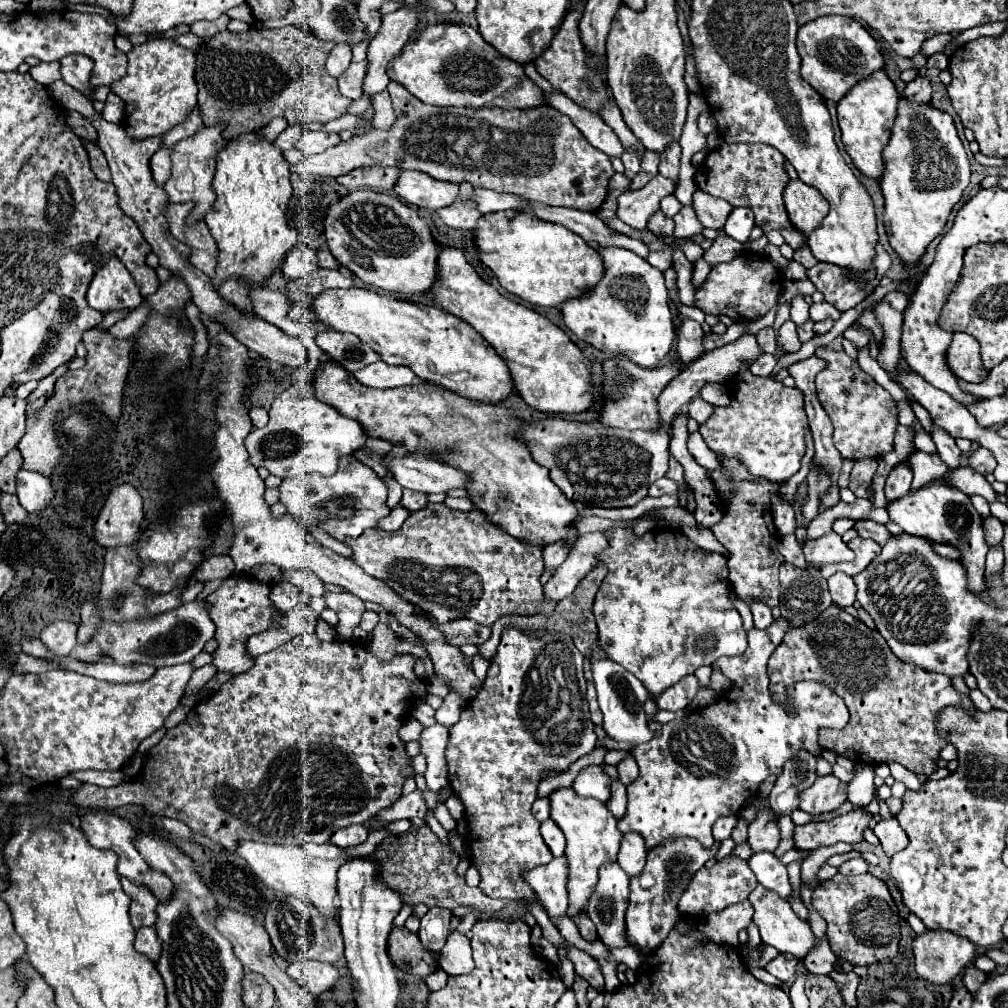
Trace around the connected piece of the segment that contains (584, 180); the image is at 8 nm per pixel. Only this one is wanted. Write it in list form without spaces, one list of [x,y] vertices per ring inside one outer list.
[[[390,81],[390,85],[387,86],[388,92],[392,99],[393,109],[395,109],[396,123],[392,125],[390,131],[376,131],[372,129],[372,133],[366,133],[364,137],[352,137],[350,141],[342,141],[340,145],[336,147],[330,147],[326,149],[324,153],[320,155],[312,155],[312,157],[304,157],[300,163],[292,165],[292,173],[306,173],[306,175],[322,175],[322,177],[338,177],[338,175],[344,175],[344,173],[350,173],[352,169],[356,167],[366,167],[366,165],[380,165],[380,167],[400,167],[400,169],[416,169],[416,171],[422,171],[422,173],[428,173],[430,177],[438,179],[438,181],[448,181],[448,183],[454,183],[454,185],[460,185],[462,181],[468,181],[472,183],[472,187],[482,187],[482,189],[492,189],[492,191],[498,191],[498,193],[514,193],[514,195],[520,195],[524,199],[530,199],[530,201],[540,201],[540,203],[546,203],[546,205],[552,205],[552,207],[572,207],[572,209],[580,209],[580,211],[590,211],[590,213],[596,213],[600,209],[600,205],[604,203],[606,199],[606,193],[608,193],[608,181],[610,177],[614,175],[614,169],[612,169],[612,163],[610,163],[610,157],[606,153],[600,153],[598,149],[594,149],[592,145],[588,145],[588,141],[584,141],[584,135],[568,121],[568,117],[564,117],[560,111],[552,109],[552,107],[538,107],[538,109],[530,109],[530,111],[520,111],[520,109],[510,109],[510,111],[504,111],[504,109],[468,109],[468,107],[434,107],[434,105],[426,105],[422,103],[418,97],[414,97],[408,89],[404,89],[402,85],[398,85],[396,81]]]

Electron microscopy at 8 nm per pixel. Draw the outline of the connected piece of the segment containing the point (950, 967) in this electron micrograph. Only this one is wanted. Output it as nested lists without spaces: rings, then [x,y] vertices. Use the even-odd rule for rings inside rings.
[[[926,931],[914,939],[912,951],[916,973],[934,985],[950,983],[976,957],[976,947],[954,933]]]

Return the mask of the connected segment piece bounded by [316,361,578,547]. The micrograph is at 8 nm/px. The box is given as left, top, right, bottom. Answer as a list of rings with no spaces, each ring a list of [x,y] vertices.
[[[334,361],[318,365],[316,397],[344,417],[362,423],[368,437],[402,445],[408,453],[436,453],[440,463],[462,469],[468,477],[466,491],[472,505],[482,511],[490,523],[524,545],[546,547],[566,541],[574,547],[578,539],[578,533],[572,529],[578,521],[576,505],[552,483],[548,469],[532,461],[526,445],[516,441],[518,417],[504,405],[474,403],[428,383],[368,389],[356,383],[356,379]]]

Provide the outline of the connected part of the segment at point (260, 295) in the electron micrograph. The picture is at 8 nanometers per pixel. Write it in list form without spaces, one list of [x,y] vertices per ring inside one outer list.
[[[254,287],[254,289],[250,289],[250,297],[252,297],[252,303],[254,303],[254,313],[258,317],[276,325],[280,331],[284,331],[292,337],[298,337],[304,327],[310,327],[316,333],[328,329],[322,323],[296,323],[296,321],[292,321],[288,317],[288,311],[290,311],[288,299],[280,291],[272,291],[268,287]]]

